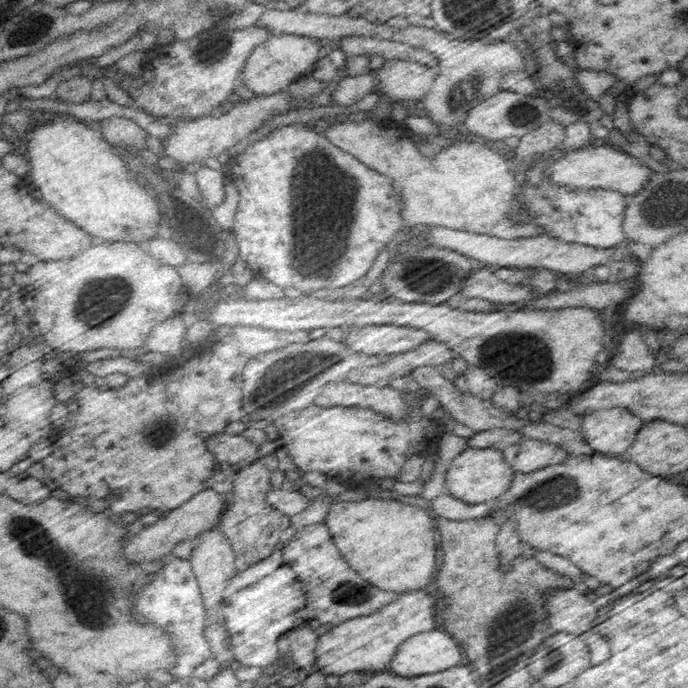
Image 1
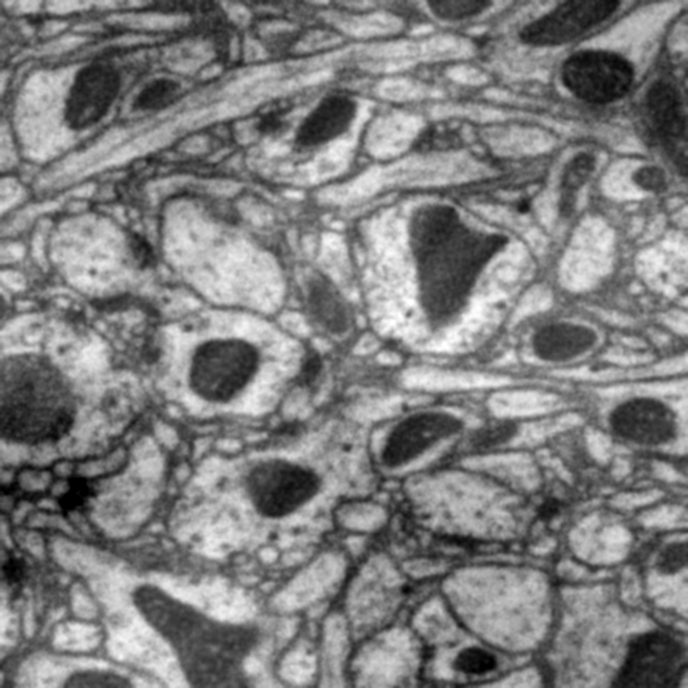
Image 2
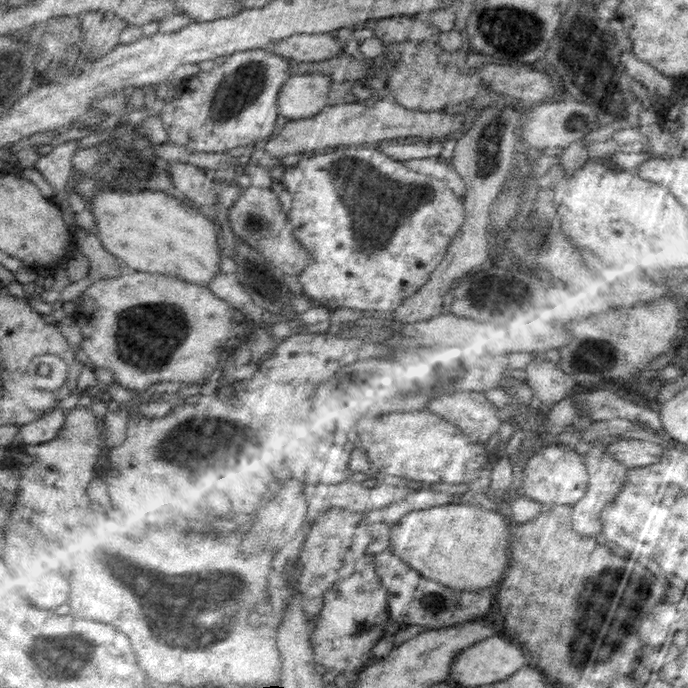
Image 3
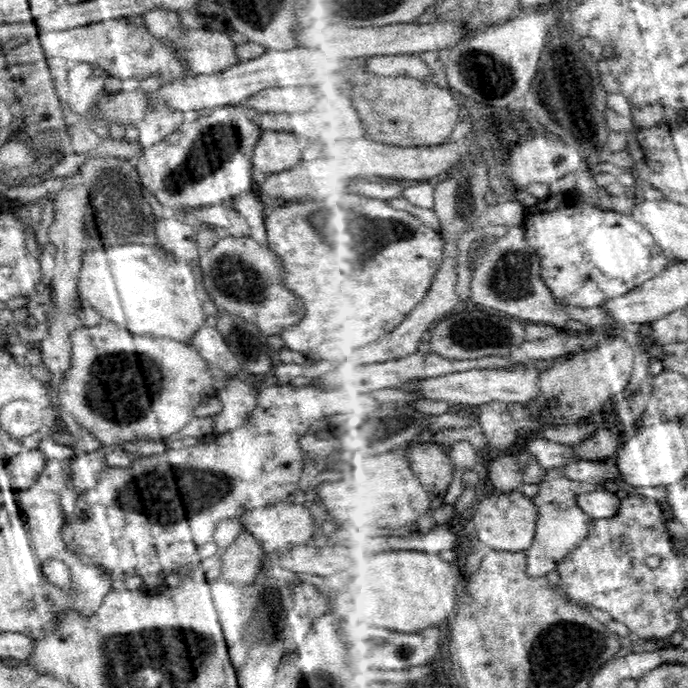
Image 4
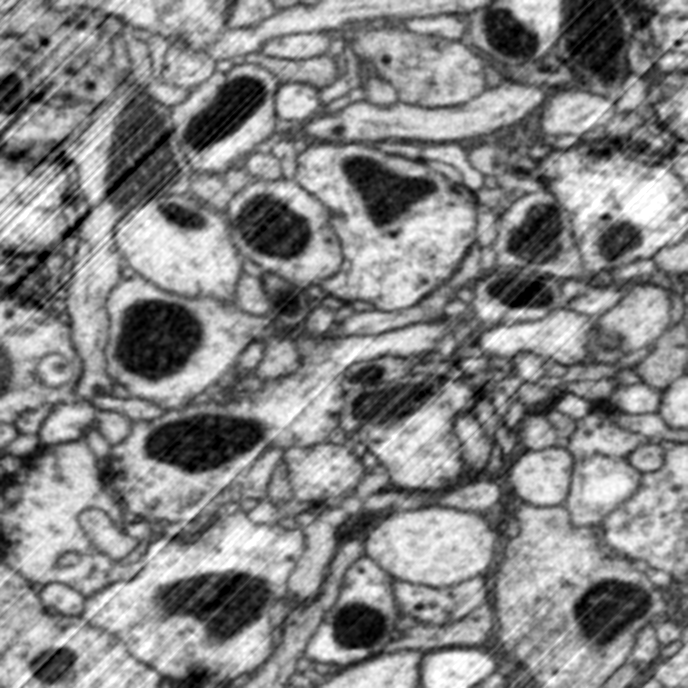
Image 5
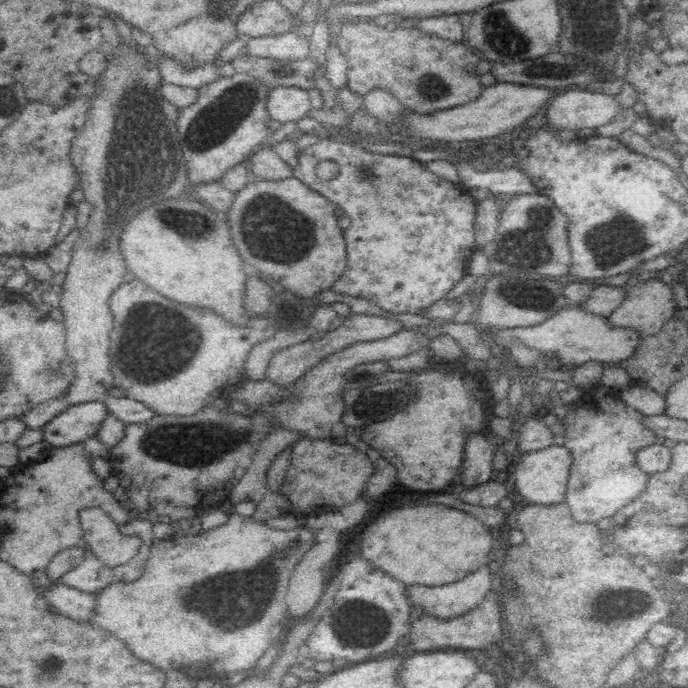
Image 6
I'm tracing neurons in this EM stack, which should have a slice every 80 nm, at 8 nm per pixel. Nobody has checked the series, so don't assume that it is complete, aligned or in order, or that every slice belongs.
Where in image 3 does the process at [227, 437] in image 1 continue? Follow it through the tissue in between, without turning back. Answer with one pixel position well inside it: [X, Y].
[322, 464]

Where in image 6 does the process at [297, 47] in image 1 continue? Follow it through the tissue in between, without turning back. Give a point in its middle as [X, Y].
[285, 105]

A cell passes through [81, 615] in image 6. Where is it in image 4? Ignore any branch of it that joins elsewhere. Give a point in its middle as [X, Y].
[16, 648]

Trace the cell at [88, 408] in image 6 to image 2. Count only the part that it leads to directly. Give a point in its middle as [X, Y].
[89, 471]

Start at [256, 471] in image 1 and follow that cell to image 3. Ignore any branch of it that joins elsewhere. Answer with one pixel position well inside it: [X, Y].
[334, 542]

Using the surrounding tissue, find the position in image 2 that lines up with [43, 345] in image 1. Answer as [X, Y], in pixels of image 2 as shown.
[166, 408]

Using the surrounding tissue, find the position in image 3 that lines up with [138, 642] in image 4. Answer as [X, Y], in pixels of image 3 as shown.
[188, 586]

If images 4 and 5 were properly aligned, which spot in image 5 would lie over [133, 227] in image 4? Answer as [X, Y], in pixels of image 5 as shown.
[163, 175]

